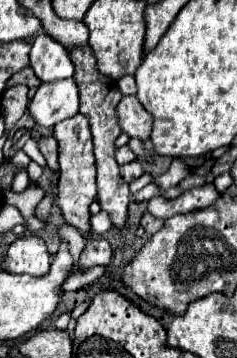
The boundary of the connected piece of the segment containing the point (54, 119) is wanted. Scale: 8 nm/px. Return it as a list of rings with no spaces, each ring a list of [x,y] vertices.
[[[74,78],[40,84],[28,102],[28,114],[36,124],[52,128],[78,112],[78,86]]]

